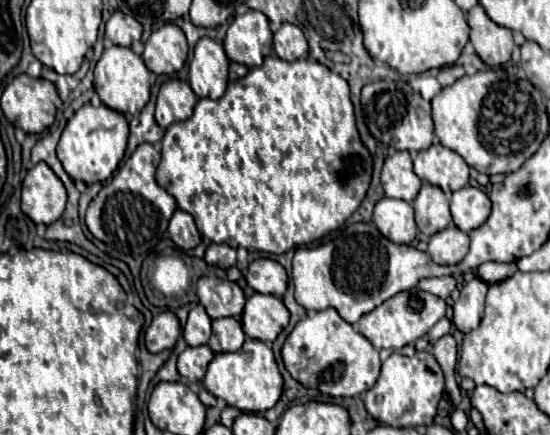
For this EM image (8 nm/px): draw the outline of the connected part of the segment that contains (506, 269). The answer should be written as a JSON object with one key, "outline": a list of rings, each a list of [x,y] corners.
{"outline":[[[485,262],[477,268],[477,276],[481,276],[481,280],[485,280],[487,284],[495,284],[501,282],[509,276],[513,276],[517,272],[517,264],[509,262],[509,264],[501,264],[501,262]]]}

